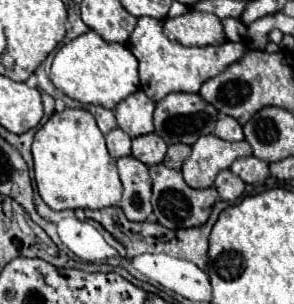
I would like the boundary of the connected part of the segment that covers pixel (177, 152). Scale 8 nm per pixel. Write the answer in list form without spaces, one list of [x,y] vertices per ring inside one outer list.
[[[171,144],[169,150],[167,150],[167,156],[163,160],[163,164],[167,168],[173,168],[173,170],[181,170],[181,164],[183,160],[191,154],[191,146],[187,144]]]

